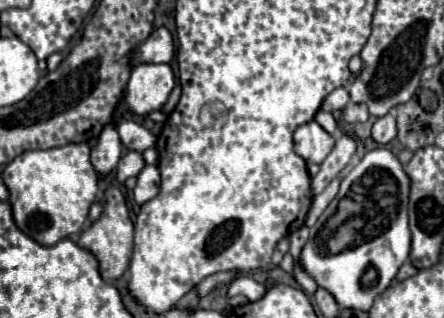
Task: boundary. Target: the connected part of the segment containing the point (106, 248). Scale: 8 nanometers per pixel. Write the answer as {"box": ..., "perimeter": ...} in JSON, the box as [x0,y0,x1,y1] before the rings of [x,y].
{"box":[77,187,133,281],"perimeter":[[[117,187],[105,189],[99,201],[103,205],[103,211],[101,211],[99,219],[93,221],[91,227],[81,233],[77,243],[79,243],[79,247],[91,251],[97,257],[99,269],[101,269],[101,277],[105,281],[115,281],[125,273],[125,269],[127,269],[127,265],[131,261],[131,253],[133,253],[133,223],[129,219],[125,197],[121,195],[121,191]]]}

